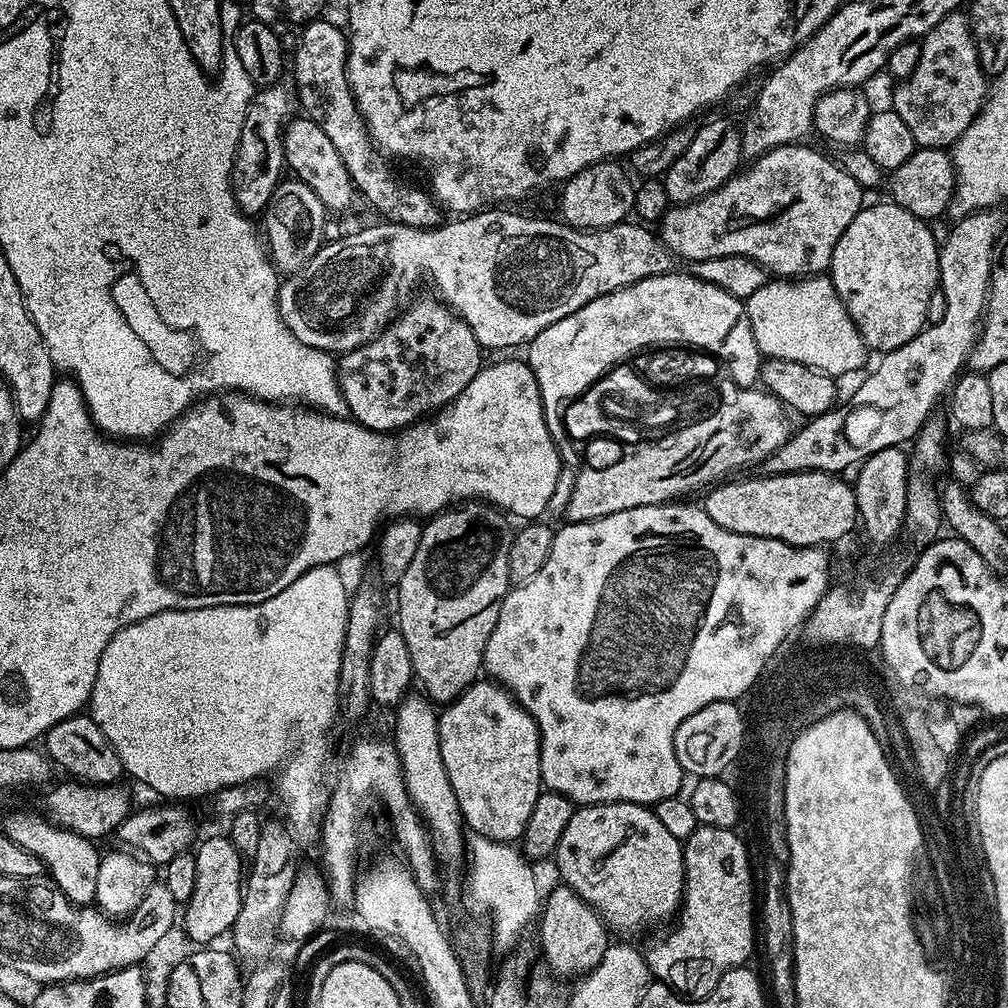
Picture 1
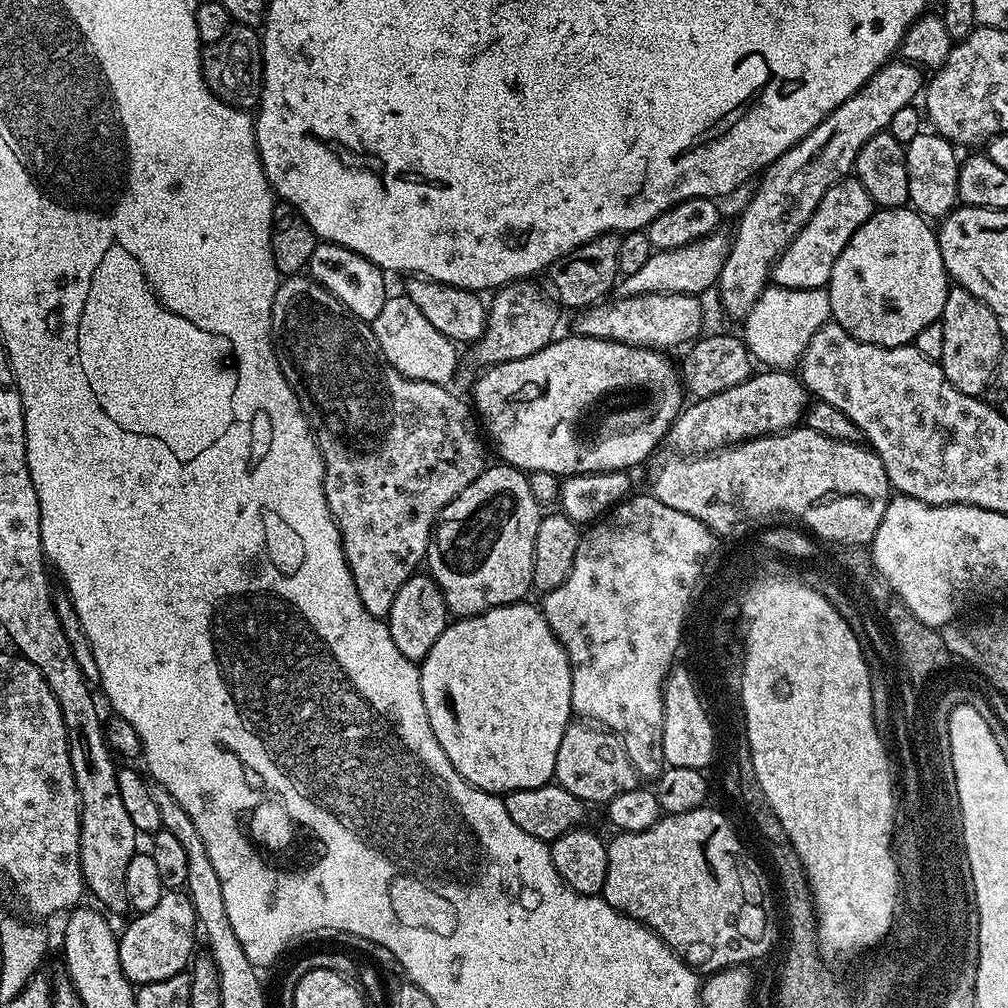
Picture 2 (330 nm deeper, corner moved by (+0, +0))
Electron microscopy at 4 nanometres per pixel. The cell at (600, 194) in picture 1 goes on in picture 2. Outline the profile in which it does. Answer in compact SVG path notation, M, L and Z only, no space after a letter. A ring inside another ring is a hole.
M513 282L504 285L488 304L488 321L482 338L471 345L470 352L480 366L491 366L502 362L514 362L526 358L551 344L556 332L558 308L547 295L543 296L532 282Z

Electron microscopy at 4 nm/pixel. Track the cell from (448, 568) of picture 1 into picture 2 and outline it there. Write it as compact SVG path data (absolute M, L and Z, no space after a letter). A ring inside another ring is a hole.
M496 462L493 468L492 465L485 467L484 472L478 474L478 478L474 478L474 482L470 482L470 486L466 486L466 490L462 490L462 494L458 494L452 499L449 504L441 510L440 517L436 519L432 541L428 544L426 568L433 582L442 590L448 611L453 617L463 618L465 616L477 616L486 610L494 610L498 606L519 604L527 597L524 595L530 592L532 588L532 571L534 570L534 538L538 538L538 522L542 515L542 509L540 509L539 502L536 501L536 492L532 489L532 484L528 480L531 479L529 479L525 473L521 472L520 469L512 467L511 464Z

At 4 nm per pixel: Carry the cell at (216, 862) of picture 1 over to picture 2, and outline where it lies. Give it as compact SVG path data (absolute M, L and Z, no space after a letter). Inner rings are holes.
M166 890L162 898L158 898L158 906L154 910L146 910L131 917L133 920L121 931L118 936L118 962L122 966L122 974L134 986L149 984L150 982L162 982L174 974L185 971L193 959L192 947L198 938L198 923L194 906L184 890Z

